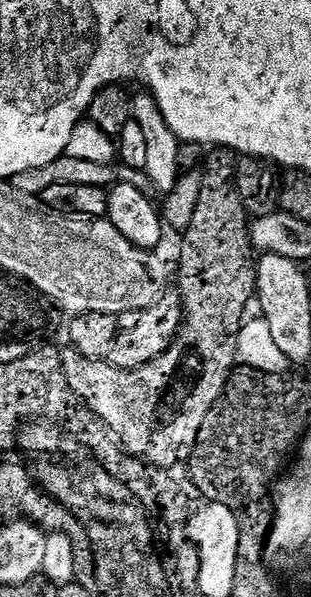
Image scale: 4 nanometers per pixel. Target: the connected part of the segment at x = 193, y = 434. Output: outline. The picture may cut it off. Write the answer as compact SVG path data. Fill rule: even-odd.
M225 147L215 148L211 153L214 154L207 159L206 169L201 170L200 201L192 214L192 223L184 231L186 238L178 261L177 288L184 298L185 312L194 313L194 321L187 320L170 347L139 369L117 369L109 360L90 359L69 347L61 350L62 373L70 390L101 419L113 440L131 458L169 471L177 461L189 462L200 427L236 368L238 336L247 316L246 308L255 300L258 284L256 250L250 240L251 222L238 190L235 154Z

